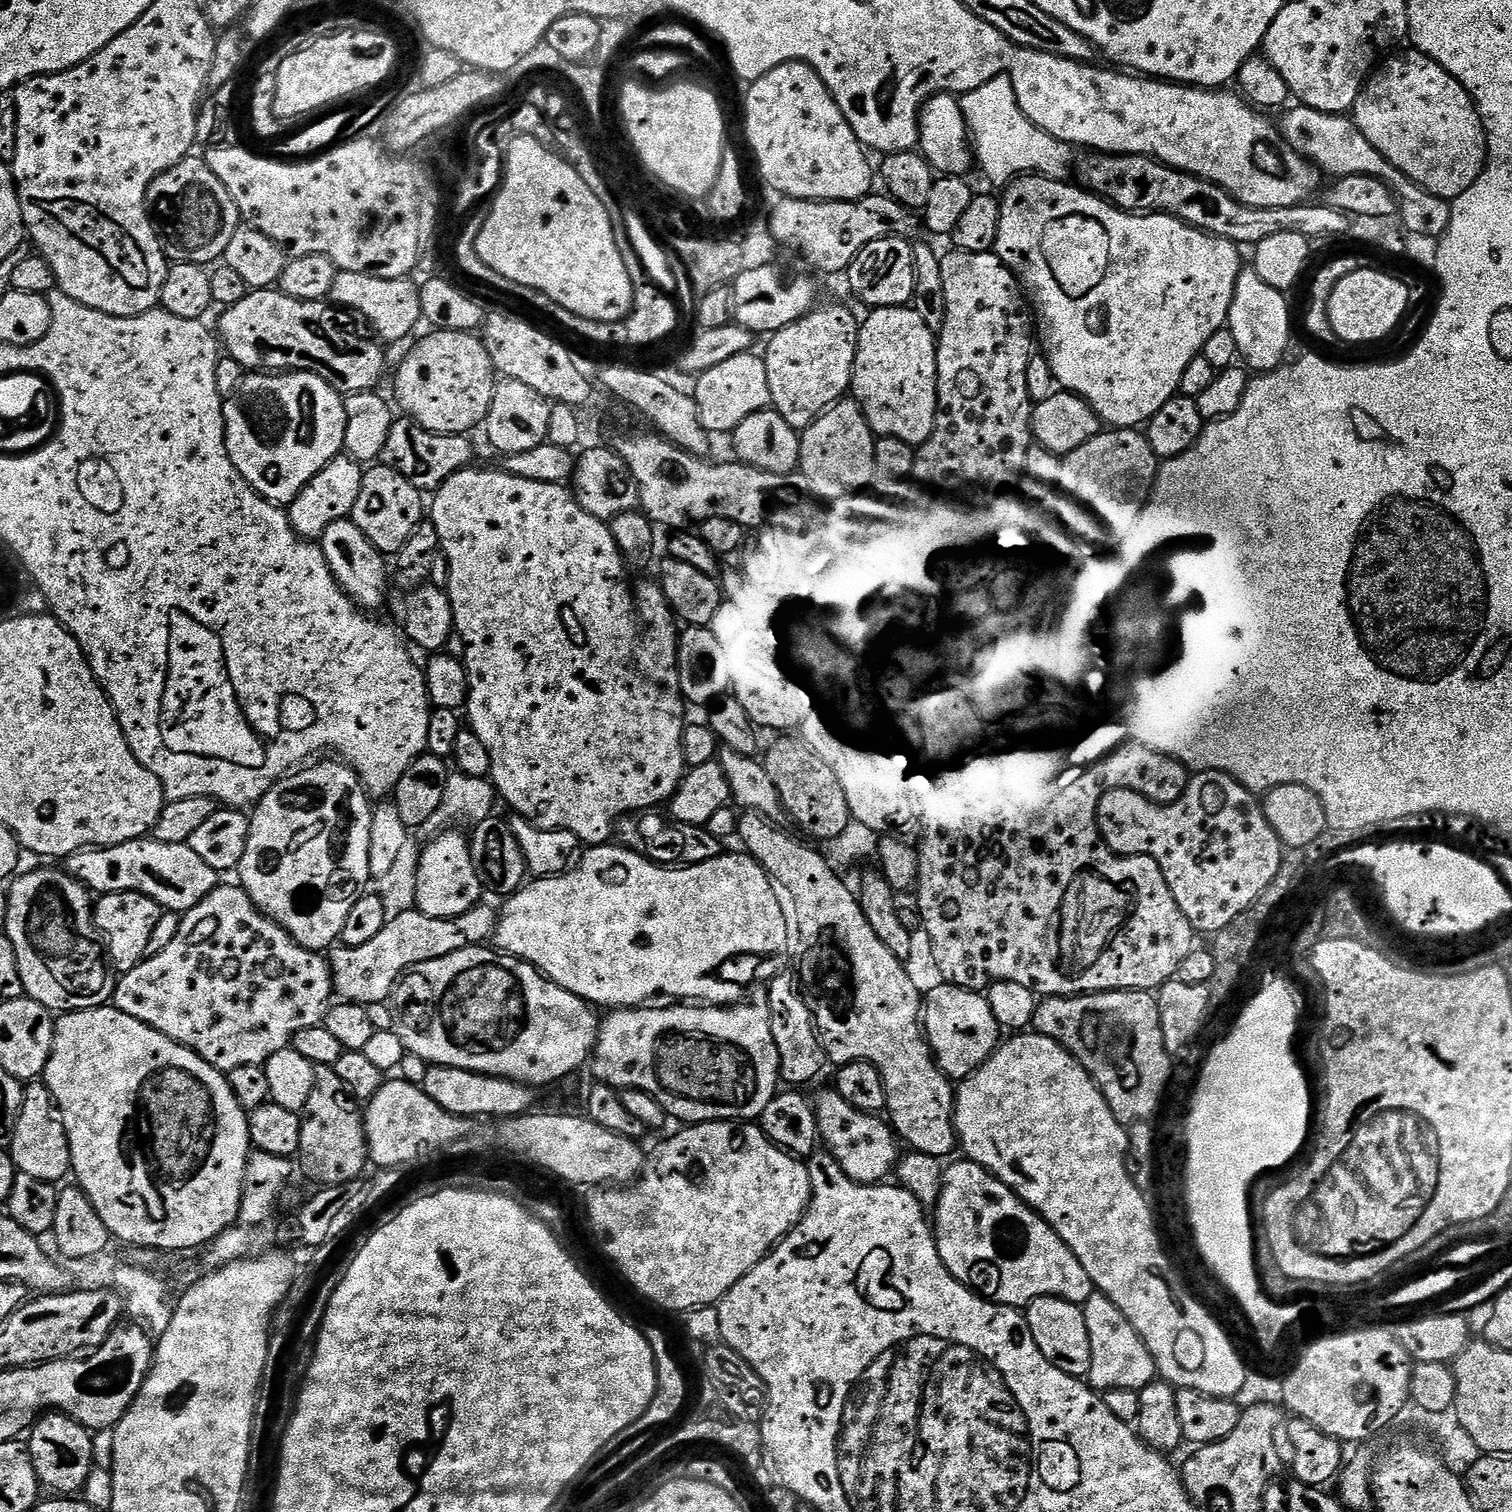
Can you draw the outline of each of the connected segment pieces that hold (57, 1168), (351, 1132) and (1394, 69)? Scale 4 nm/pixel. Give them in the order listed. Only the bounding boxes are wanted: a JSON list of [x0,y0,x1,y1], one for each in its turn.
[[10,1082,72,1184],[298,1065,369,1186],[1354,50,1488,202]]

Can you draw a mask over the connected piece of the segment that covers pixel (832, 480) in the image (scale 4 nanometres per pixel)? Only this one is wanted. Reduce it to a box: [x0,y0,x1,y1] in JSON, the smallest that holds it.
[799,398,878,494]

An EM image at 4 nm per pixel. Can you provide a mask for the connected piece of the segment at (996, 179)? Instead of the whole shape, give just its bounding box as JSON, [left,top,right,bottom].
[959,74,1073,186]

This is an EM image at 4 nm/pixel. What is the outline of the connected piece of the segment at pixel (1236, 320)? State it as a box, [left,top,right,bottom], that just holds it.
[1227,282,1292,373]

